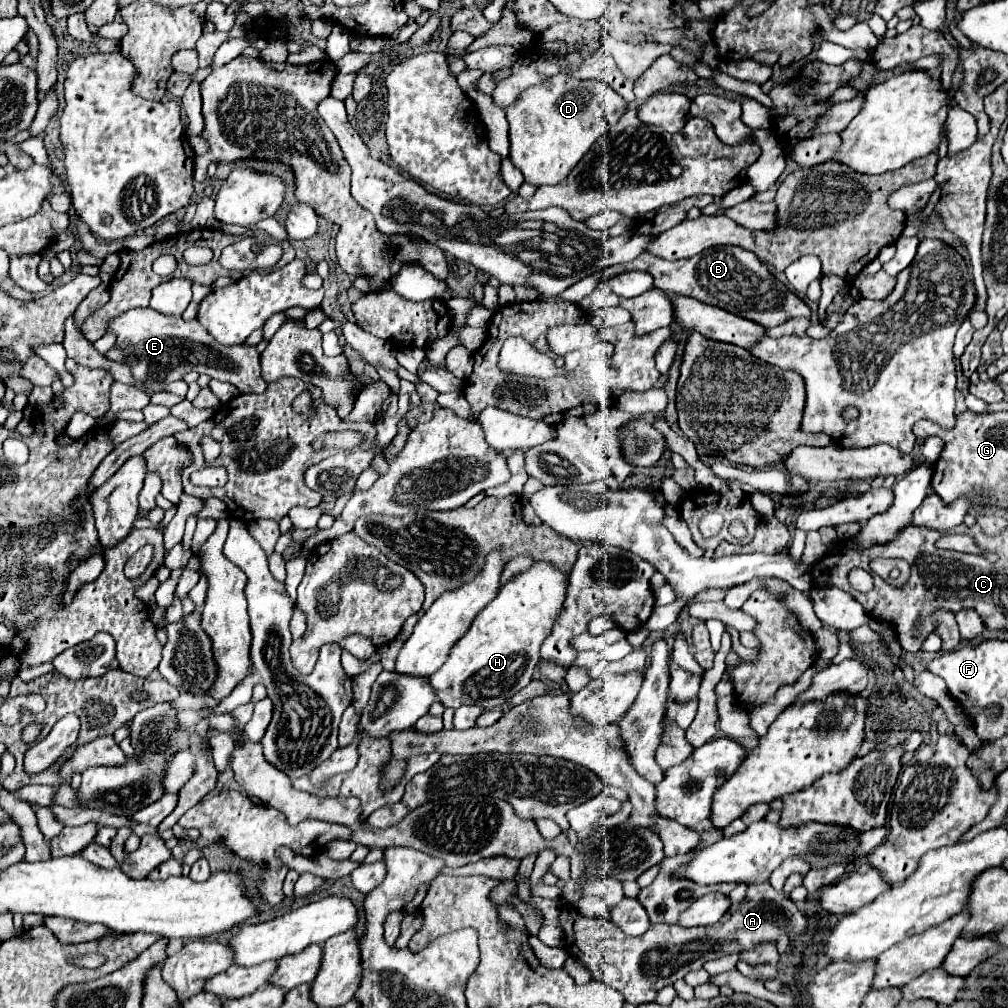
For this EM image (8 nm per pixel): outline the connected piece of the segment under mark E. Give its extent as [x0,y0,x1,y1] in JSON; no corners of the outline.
[109,309,261,393]

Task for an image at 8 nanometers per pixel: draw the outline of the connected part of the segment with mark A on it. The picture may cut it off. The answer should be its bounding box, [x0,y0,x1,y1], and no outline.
[559,881,807,1007]

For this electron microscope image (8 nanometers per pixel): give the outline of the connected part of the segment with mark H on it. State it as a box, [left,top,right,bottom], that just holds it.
[429,563,567,711]

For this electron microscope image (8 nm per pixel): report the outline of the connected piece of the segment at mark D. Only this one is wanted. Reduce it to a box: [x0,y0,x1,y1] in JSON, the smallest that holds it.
[507,75,627,185]

